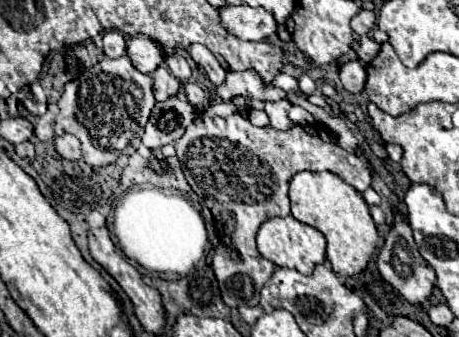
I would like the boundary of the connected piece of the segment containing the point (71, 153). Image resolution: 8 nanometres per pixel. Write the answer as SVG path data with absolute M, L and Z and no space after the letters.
M62 134L56 138L56 152L66 158L66 160L80 160L82 152L80 152L80 142L78 138L74 138L74 134Z

